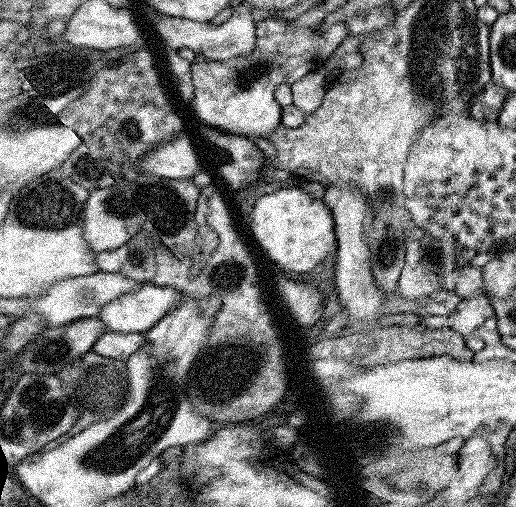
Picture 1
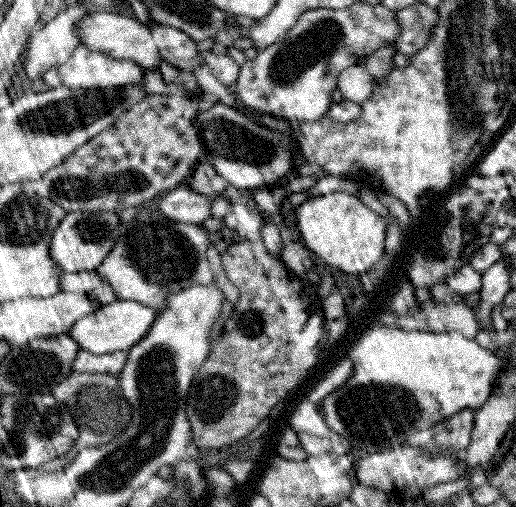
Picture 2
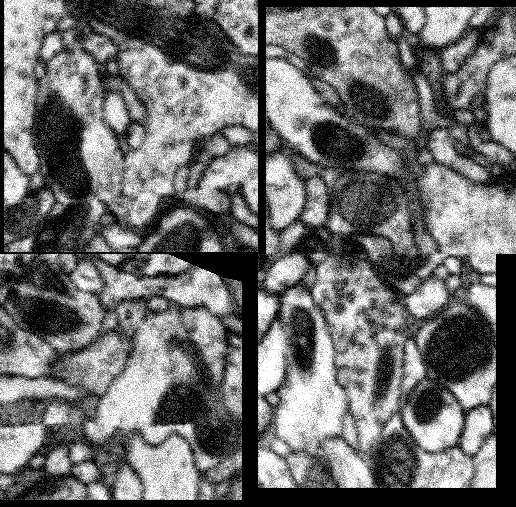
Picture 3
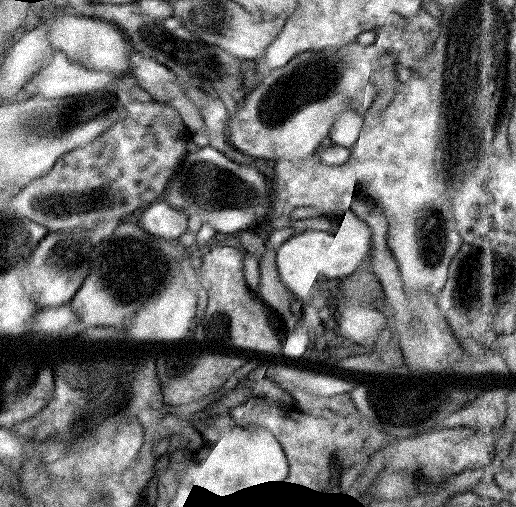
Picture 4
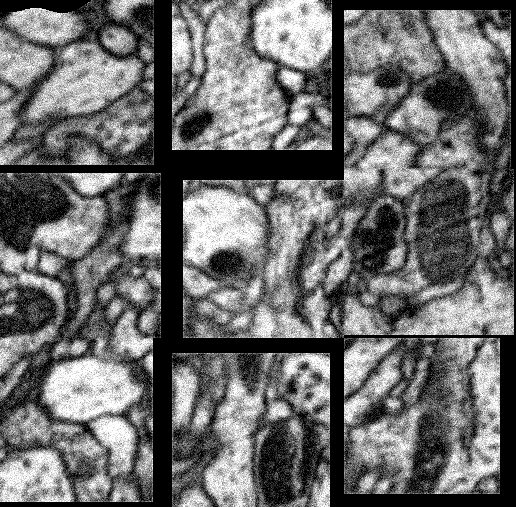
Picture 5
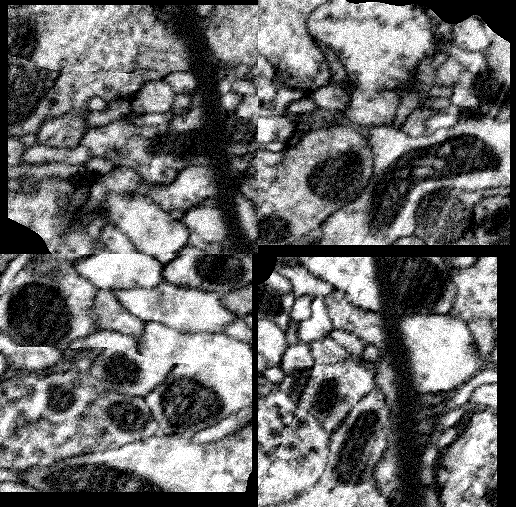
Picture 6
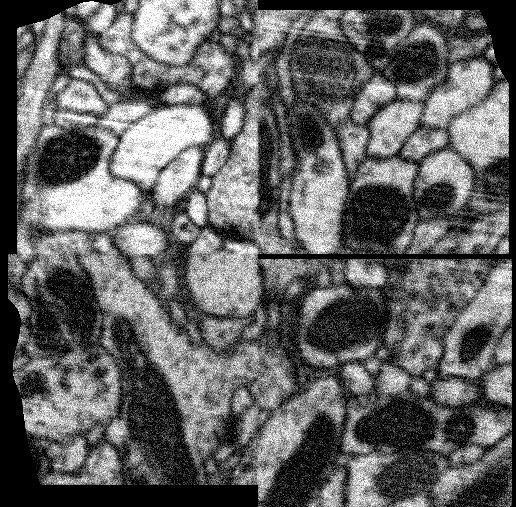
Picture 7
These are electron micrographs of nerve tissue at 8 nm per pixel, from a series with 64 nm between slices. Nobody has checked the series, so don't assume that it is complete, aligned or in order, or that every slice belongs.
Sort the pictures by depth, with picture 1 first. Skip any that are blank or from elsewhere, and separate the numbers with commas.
1, 6, 2, 4, 3, 7, 5

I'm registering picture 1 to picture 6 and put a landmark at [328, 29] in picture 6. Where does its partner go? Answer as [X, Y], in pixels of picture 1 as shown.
[315, 497]

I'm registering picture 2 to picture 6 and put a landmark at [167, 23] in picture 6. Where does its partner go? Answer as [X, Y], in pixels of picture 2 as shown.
[359, 173]

